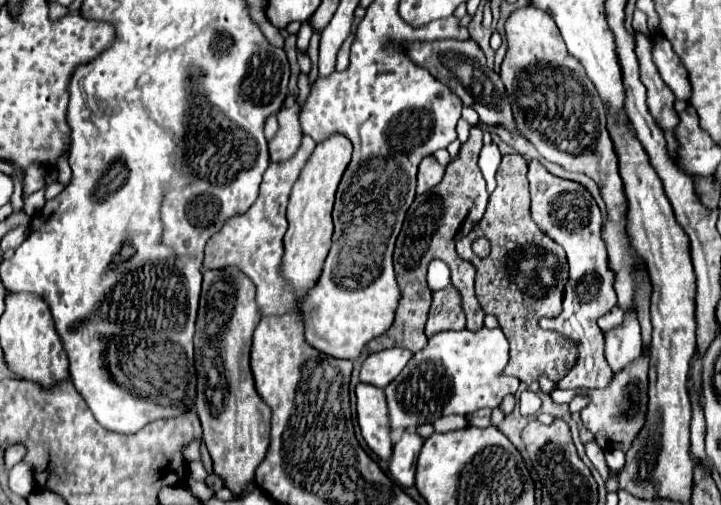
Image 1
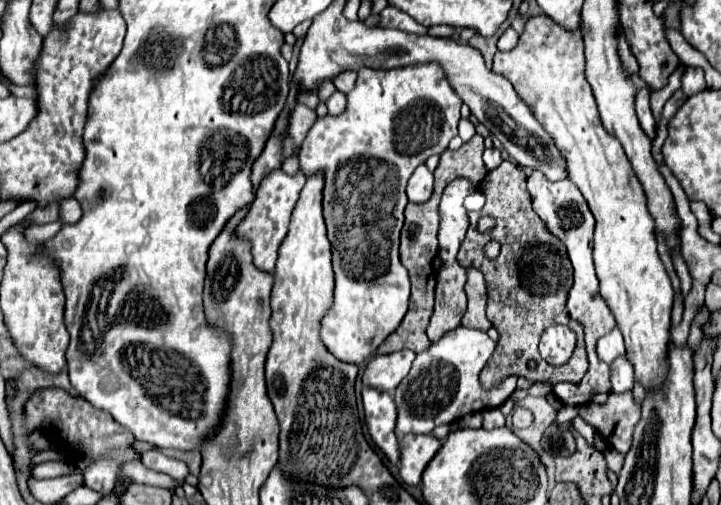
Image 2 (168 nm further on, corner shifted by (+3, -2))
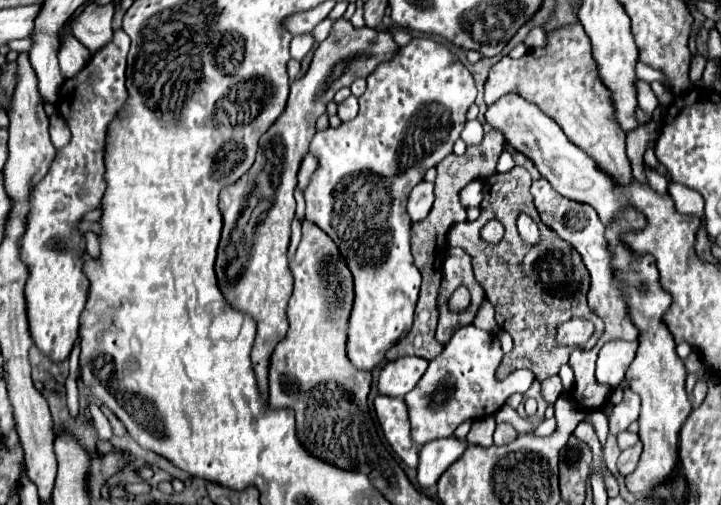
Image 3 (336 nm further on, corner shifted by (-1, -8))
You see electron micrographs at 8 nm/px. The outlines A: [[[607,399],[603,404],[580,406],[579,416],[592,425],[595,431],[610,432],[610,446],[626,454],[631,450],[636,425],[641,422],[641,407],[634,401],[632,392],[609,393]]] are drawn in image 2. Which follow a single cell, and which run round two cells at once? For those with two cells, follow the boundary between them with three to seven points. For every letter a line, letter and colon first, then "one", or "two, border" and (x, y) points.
A: one

